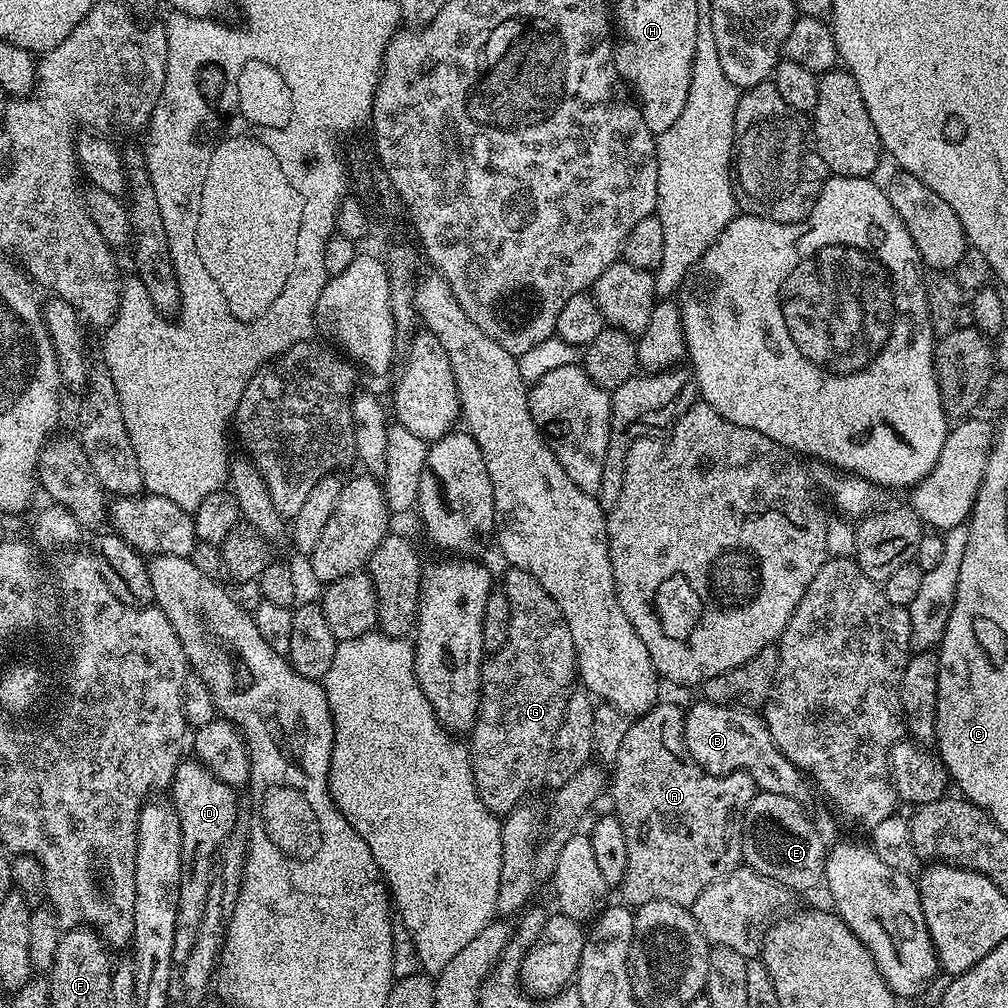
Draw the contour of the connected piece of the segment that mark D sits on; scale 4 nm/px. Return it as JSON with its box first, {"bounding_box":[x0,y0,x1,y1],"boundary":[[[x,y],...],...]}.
{"bounding_box":[170,758,238,962],"boundary":[[[185,758],[180,761],[170,785],[170,803],[175,808],[182,826],[182,842],[185,849],[190,850],[190,867],[186,872],[184,887],[180,890],[180,909],[174,934],[172,959],[182,962],[194,950],[196,932],[200,929],[204,914],[204,903],[208,901],[210,885],[208,879],[214,876],[214,862],[223,849],[225,840],[234,830],[238,822],[236,816],[237,789],[222,782],[209,768],[205,768],[195,758]]]}

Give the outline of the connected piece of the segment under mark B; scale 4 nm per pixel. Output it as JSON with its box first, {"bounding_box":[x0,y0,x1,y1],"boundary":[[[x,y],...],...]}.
{"bounding_box":[684,702,812,805],"boundary":[[[699,702],[687,709],[684,718],[686,746],[698,766],[710,774],[725,776],[731,772],[745,772],[754,778],[757,789],[770,794],[786,794],[801,804],[811,805],[812,796],[808,793],[809,783],[805,773],[796,768],[778,750],[770,730],[764,725],[763,715],[742,708],[723,708],[707,702]]]}

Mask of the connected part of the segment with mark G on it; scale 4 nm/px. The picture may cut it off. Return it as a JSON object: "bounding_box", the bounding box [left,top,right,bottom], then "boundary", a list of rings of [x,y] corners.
{"bounding_box":[470,567,578,814],"boundary":[[[509,567],[504,576],[502,591],[512,603],[510,638],[502,650],[493,652],[480,669],[480,713],[470,733],[470,755],[478,794],[488,809],[497,814],[507,814],[519,808],[550,772],[552,748],[556,744],[558,726],[564,717],[574,689],[578,684],[576,647],[570,634],[564,612],[550,594],[530,574],[521,568]]]}

